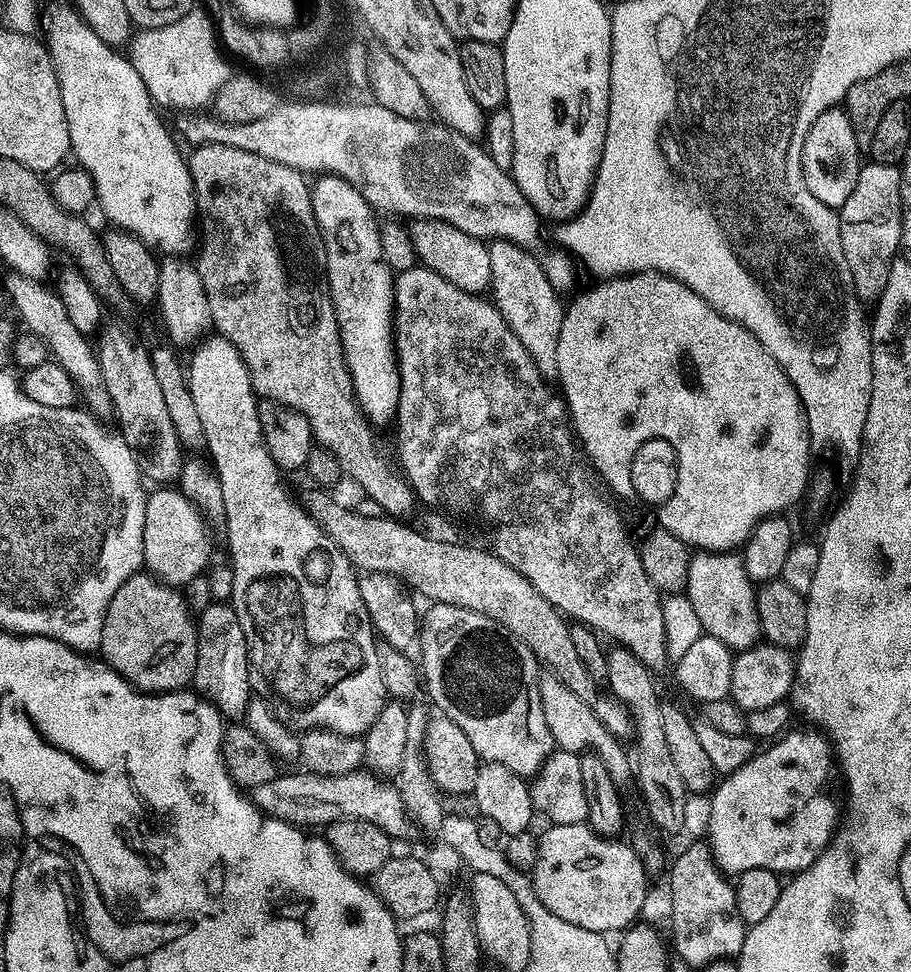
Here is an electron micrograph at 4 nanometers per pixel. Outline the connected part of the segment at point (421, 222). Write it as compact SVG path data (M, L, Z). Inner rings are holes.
M416 218L408 228L408 237L412 239L415 259L423 267L442 274L446 282L454 282L454 286L473 294L483 293L491 285L488 244L477 236L466 234L458 230L458 226L450 226L441 220Z

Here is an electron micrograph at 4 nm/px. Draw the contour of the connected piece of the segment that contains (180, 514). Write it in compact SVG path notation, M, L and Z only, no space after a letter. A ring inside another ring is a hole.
M160 486L155 489L157 492L149 495L146 499L146 522L144 523L144 562L143 567L147 569L151 575L155 576L161 584L169 584L170 587L177 590L183 589L186 584L190 582L195 576L201 575L209 567L210 559L208 555L211 554L212 548L208 545L208 535L210 535L209 529L206 527L204 520L200 517L200 512L197 511L196 507L192 505L186 497L183 496L179 490L172 486Z

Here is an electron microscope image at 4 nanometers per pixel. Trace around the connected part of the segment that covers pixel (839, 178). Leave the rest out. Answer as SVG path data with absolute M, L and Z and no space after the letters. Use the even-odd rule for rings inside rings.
M843 107L827 108L818 114L802 142L802 174L810 194L814 194L818 202L839 210L846 198L850 198L850 190L854 190L854 182L858 182L861 167L862 153L858 142L854 142L854 129L850 127L850 118Z

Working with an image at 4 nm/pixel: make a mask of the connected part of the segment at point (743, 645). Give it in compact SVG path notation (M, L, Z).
M697 551L692 557L691 574L688 576L686 595L694 614L698 614L701 629L718 642L731 648L733 653L747 652L761 643L762 631L758 606L757 585L746 574L743 559L735 551Z

